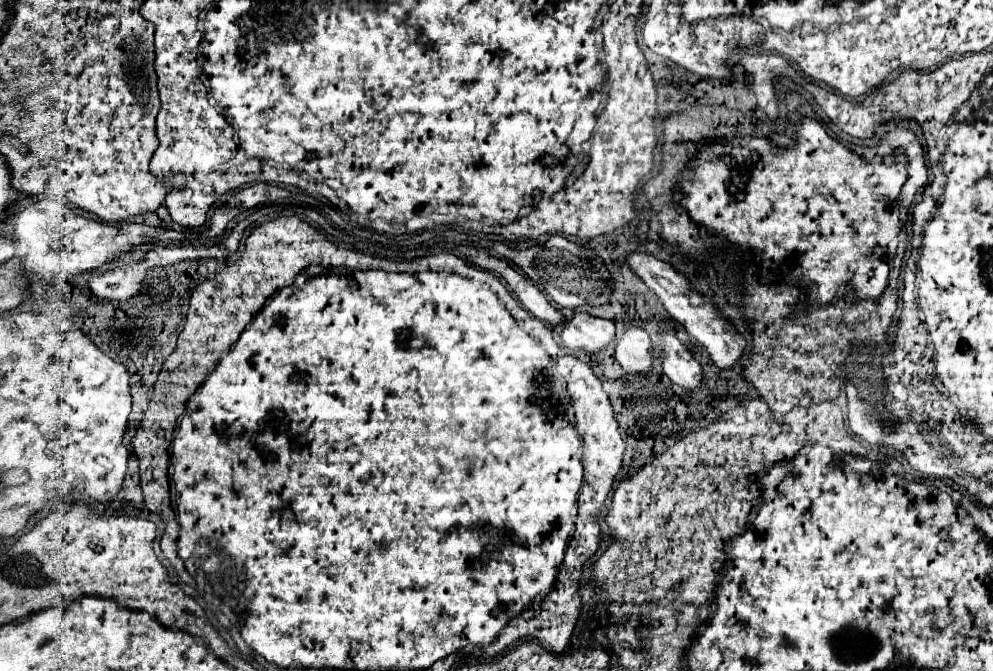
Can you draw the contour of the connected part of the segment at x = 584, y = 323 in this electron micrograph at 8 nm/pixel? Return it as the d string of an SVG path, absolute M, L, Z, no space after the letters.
M576 311L574 317L562 325L560 337L566 349L596 355L614 341L614 321L596 319L586 311Z

